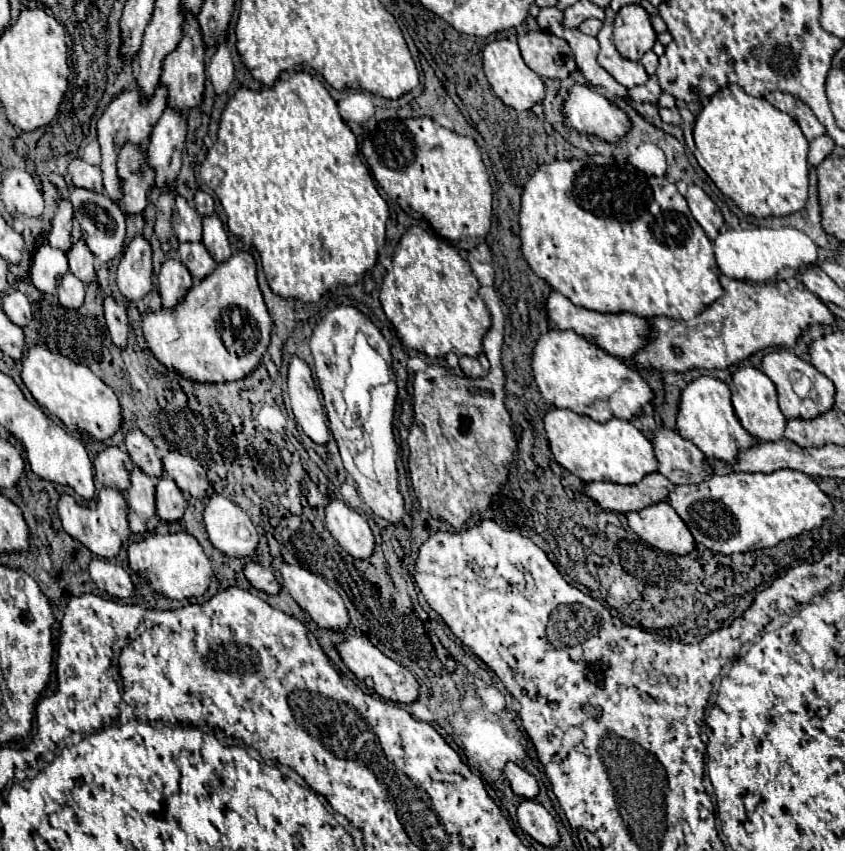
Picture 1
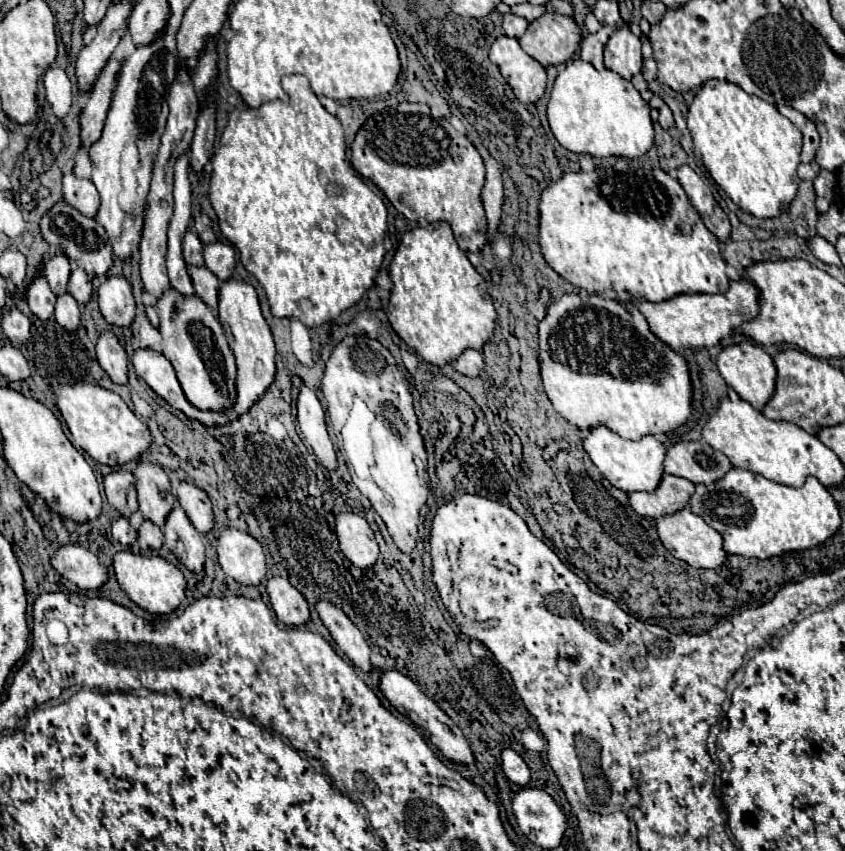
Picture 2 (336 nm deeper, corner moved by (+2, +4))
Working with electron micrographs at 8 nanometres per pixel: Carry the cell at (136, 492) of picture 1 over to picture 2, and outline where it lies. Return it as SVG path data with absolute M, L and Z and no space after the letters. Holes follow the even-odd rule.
M143 520L141 528L139 528L139 538L137 538L139 546L143 552L153 552L159 550L163 546L163 532L153 524Z

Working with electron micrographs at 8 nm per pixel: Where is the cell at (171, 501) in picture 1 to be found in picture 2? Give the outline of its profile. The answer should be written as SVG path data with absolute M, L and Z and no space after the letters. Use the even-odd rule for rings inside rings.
M175 504L167 522L163 526L165 546L181 560L181 564L191 572L201 572L205 566L205 546L203 536L191 526L185 510Z

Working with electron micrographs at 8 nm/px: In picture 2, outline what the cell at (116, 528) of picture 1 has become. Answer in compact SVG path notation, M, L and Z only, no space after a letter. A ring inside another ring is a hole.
M117 518L111 526L111 534L113 538L121 544L121 546L131 546L135 540L137 540L137 532L131 528L129 520L127 518Z

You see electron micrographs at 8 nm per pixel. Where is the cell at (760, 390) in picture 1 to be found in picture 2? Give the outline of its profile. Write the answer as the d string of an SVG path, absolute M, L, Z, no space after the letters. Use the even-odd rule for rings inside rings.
M743 340L741 344L733 344L733 346L723 348L719 352L719 356L717 356L717 366L719 366L719 372L725 378L725 382L745 402L749 402L755 410L761 410L767 404L767 400L773 396L773 392L775 392L777 370L775 370L773 358L761 346L757 346L757 344L749 342L749 340Z

